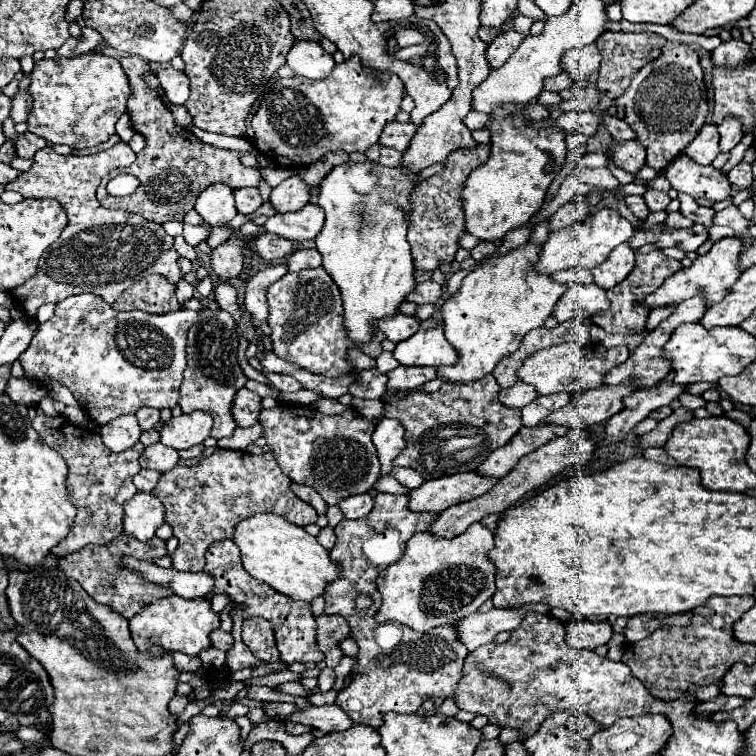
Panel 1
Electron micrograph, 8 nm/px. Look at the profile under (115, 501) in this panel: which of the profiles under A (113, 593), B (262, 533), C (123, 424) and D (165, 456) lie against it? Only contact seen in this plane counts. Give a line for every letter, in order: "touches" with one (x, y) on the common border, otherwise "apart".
A: touches (91, 544)
B: apart
C: touches (114, 450)
D: touches (139, 457)

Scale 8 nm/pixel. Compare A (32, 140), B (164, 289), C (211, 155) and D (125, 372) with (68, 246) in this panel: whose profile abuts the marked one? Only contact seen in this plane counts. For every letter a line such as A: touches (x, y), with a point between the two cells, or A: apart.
A: touches (37, 151)
B: touches (140, 280)
C: touches (121, 208)
D: touches (86, 292)

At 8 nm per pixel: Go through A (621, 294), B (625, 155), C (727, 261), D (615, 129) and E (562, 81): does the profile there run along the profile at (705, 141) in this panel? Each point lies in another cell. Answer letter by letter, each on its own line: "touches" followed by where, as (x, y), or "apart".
A: apart
B: apart
C: apart
D: apart
E: apart

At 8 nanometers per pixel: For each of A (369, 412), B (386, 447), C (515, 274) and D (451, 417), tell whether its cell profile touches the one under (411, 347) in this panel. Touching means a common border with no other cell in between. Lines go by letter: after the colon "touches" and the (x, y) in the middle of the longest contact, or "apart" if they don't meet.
A: apart
B: apart
C: touches (451, 346)
D: apart

